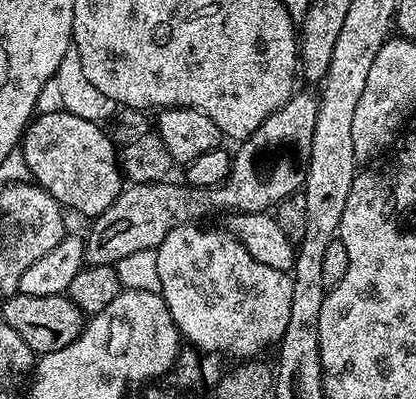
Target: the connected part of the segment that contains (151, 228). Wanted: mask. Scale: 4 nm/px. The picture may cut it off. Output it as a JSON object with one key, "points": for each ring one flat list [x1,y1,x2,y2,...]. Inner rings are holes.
{"points":[[293,93,286,104,282,104,280,110,273,112,265,122,250,135,243,139,240,146,232,154,232,167,224,182,211,188,189,186,165,180,154,183,138,183,125,185,120,195,106,208,106,212,95,215,91,219,91,233,87,235,84,243,84,260,90,266,115,266,122,256,130,256,134,252,143,250,155,250,174,232,174,228,199,223,200,218,207,216,211,210,228,210,232,214,263,214,275,208,283,198,290,198,303,187,304,177,308,171,310,150,314,140,314,126,318,120,320,104,315,93]]}

